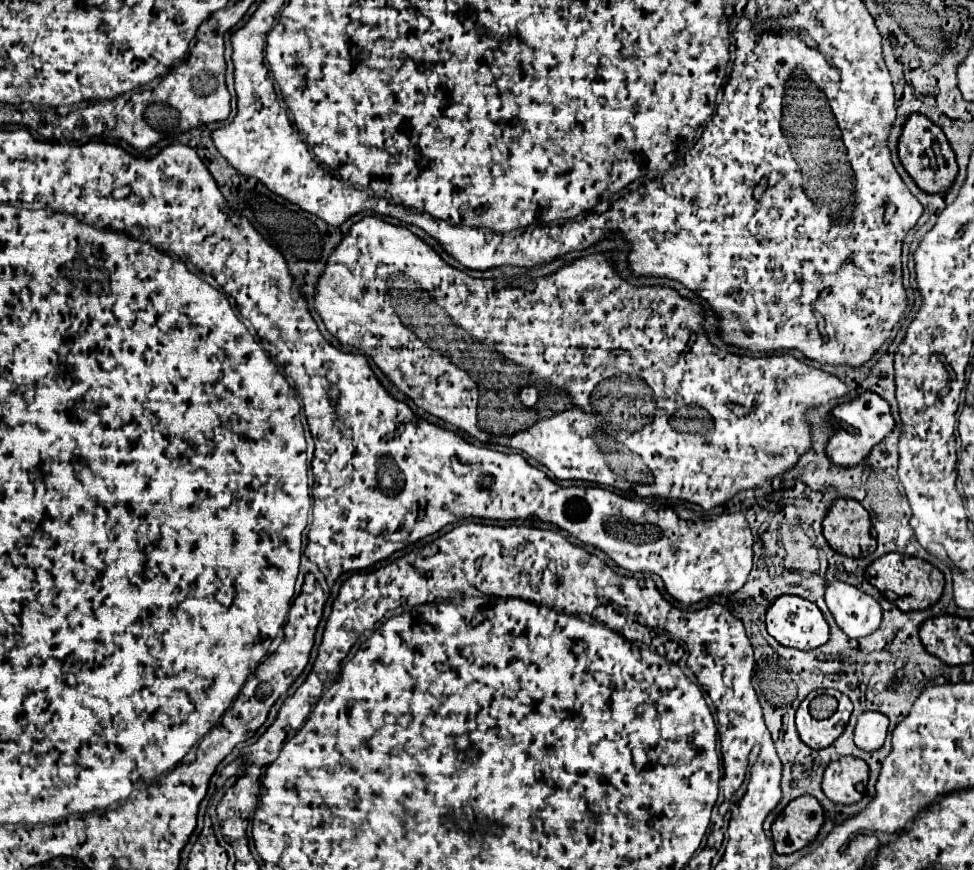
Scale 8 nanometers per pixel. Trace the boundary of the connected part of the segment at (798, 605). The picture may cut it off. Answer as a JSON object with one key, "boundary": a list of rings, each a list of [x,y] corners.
{"boundary":[[[783,594],[777,600],[773,600],[773,604],[767,608],[765,624],[767,624],[767,632],[779,644],[791,646],[797,650],[813,650],[829,640],[829,624],[825,622],[821,610],[815,604],[811,604],[809,600],[799,598],[799,596]]]}

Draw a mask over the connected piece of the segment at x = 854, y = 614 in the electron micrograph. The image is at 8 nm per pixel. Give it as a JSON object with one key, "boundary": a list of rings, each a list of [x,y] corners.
{"boundary":[[[831,582],[825,590],[825,602],[837,626],[849,638],[869,636],[881,624],[879,602],[847,582]]]}

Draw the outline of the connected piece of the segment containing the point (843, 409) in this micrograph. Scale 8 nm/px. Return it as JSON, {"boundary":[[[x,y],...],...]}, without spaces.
{"boundary":[[[863,392],[863,396],[857,396],[855,400],[851,400],[847,404],[837,404],[831,410],[829,424],[835,432],[829,438],[825,452],[827,452],[829,460],[833,460],[835,464],[843,464],[843,466],[859,464],[871,452],[871,448],[877,442],[881,442],[895,426],[893,416],[889,412],[889,404],[875,392]]]}

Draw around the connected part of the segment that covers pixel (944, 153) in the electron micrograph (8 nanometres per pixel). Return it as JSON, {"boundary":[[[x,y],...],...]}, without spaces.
{"boundary":[[[911,114],[905,120],[903,132],[897,142],[897,150],[899,150],[899,160],[901,160],[903,168],[909,172],[909,176],[917,182],[917,186],[921,190],[935,194],[935,192],[945,192],[951,188],[951,184],[957,176],[955,154],[947,142],[943,130],[939,130],[939,126],[933,124],[927,116]]]}

